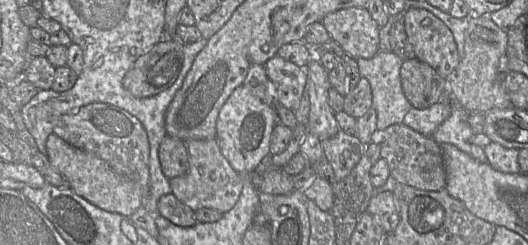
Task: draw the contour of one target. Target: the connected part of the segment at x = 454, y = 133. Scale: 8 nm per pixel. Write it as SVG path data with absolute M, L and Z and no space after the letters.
M451 98L451 115L432 134L432 138L438 144L452 144L473 159L485 163L488 162L484 147L471 143L472 128L468 123L469 112Z

